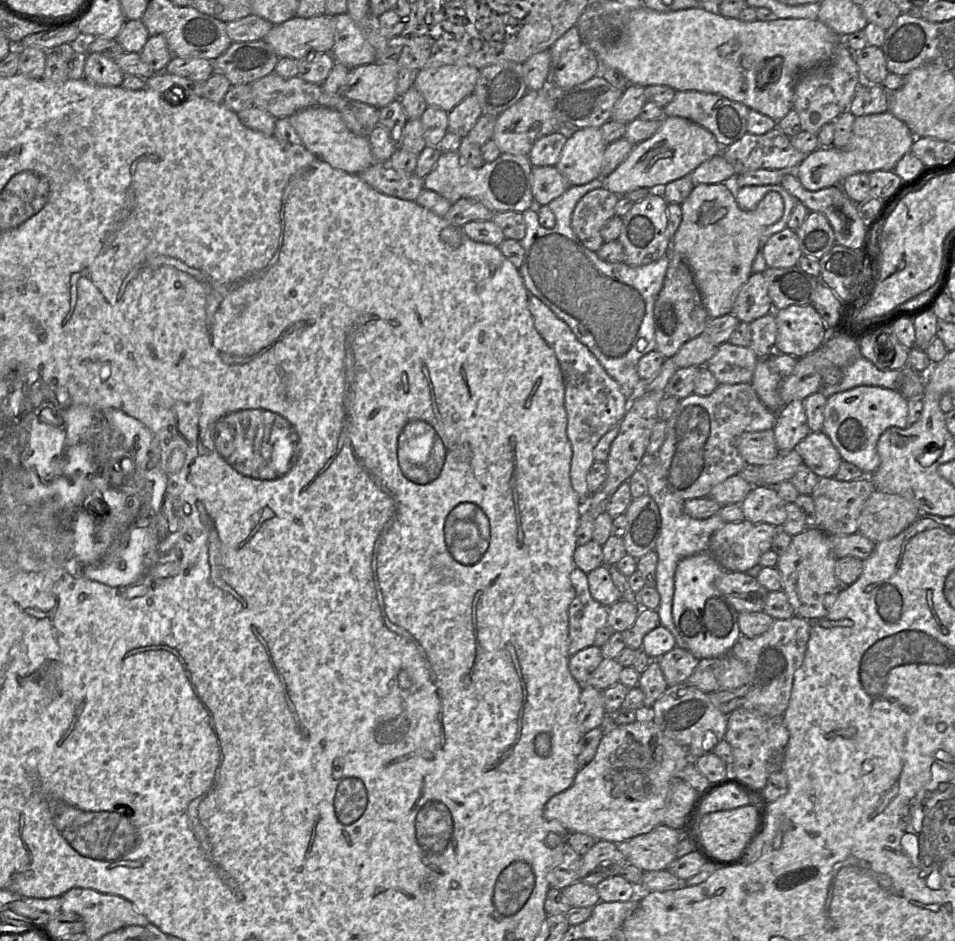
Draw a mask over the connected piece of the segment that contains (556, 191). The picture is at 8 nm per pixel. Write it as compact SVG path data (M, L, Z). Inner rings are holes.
M555 166L532 168L531 192L536 206L548 205L569 187L570 184Z

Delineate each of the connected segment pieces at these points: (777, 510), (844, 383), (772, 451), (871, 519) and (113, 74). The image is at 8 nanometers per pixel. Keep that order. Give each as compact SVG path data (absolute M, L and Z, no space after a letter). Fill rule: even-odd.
M754 486L741 507L745 520L752 523L767 523L781 528L788 519L786 502L774 487Z
M862 356L842 369L842 373L843 379L840 383L833 386L822 386L820 392L827 398L835 393L844 392L858 386L881 386L898 390L899 370L880 370Z
M774 429L745 432L736 438L735 445L746 463L755 466L773 462L780 453L775 441Z
M876 488L861 511L858 533L877 544L900 534L920 514L910 500Z
M87 53L84 77L87 81L102 86L121 86L125 74L113 58L100 53Z

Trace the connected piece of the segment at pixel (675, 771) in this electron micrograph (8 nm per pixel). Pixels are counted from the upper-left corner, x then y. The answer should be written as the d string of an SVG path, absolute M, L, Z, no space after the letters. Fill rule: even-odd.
M644 712L644 715L632 723L606 727L593 759L578 770L568 789L550 798L544 806L543 816L546 820L560 822L569 833L585 833L597 841L619 844L648 833L662 824L671 781L679 776L690 762L693 760L689 751L667 737L652 721L649 712Z

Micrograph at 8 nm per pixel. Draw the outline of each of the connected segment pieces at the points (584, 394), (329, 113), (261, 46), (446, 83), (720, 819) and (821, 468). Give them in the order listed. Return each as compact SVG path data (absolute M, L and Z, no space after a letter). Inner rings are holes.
M529 295L528 307L537 332L553 349L560 364L565 385L567 437L572 445L570 480L581 502L587 501L591 496L587 485L587 475L595 461L593 450L604 434L619 425L630 401L591 351L576 338L570 327L547 305L536 296Z
M322 106L308 107L294 113L289 121L299 135L302 145L332 168L350 174L358 174L375 163L368 137L349 130L338 110Z
M263 39L233 42L225 52L210 60L213 73L223 74L232 85L251 84L274 72L280 57Z
M442 65L418 72L414 87L429 106L450 112L456 105L474 93L480 76L479 68L469 65Z
M746 805L706 814L698 823L695 837L699 848L715 859L736 857L756 825L756 808Z
M810 432L796 447L797 452L818 478L835 477L843 461L839 451L823 432Z

